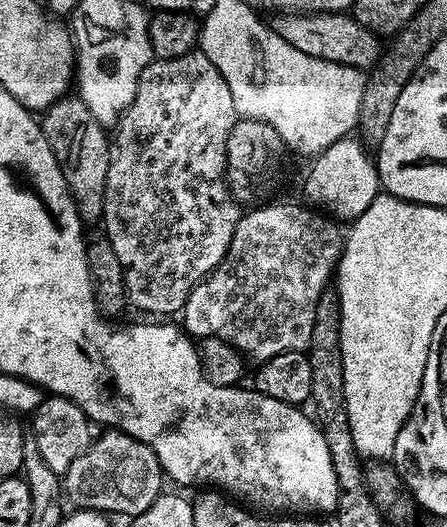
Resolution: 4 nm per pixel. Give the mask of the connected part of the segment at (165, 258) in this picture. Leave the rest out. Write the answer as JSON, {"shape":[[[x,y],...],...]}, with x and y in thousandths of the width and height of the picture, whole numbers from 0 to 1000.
{"shape":[[[432,95],[405,110],[376,114],[340,112],[324,125],[311,150],[306,178],[293,201],[268,216],[253,237],[244,258],[244,326],[235,330],[235,391],[230,393],[228,438],[253,467],[262,491],[271,495],[271,512],[280,528],[280,550],[291,583],[313,584],[320,592],[349,592],[349,602],[374,603],[380,592],[407,594],[423,558],[447,539],[463,522],[501,493],[512,474],[512,459],[521,459],[521,436],[530,436],[530,421],[539,408],[537,381],[519,370],[519,361],[508,342],[506,269],[515,249],[530,230],[530,214],[521,201],[521,178],[512,171],[512,156],[494,148],[494,133],[459,110],[450,95]]]}

